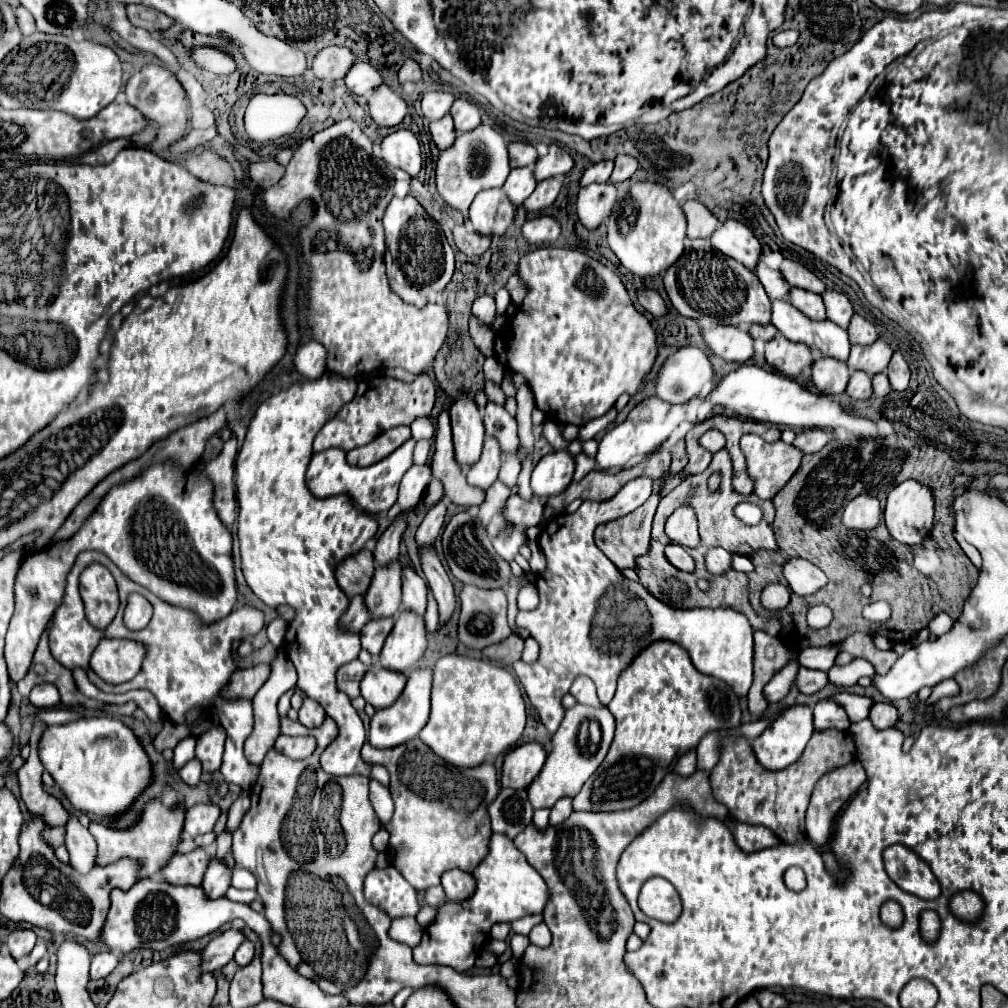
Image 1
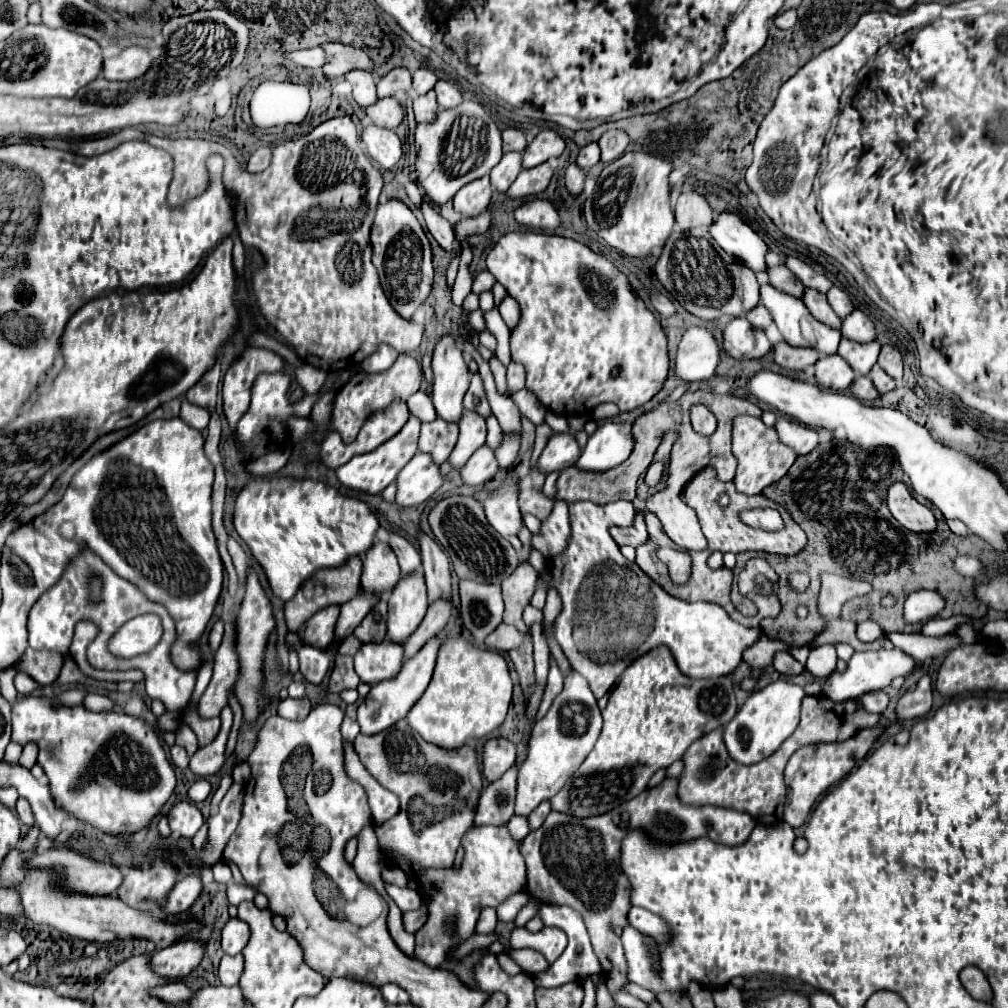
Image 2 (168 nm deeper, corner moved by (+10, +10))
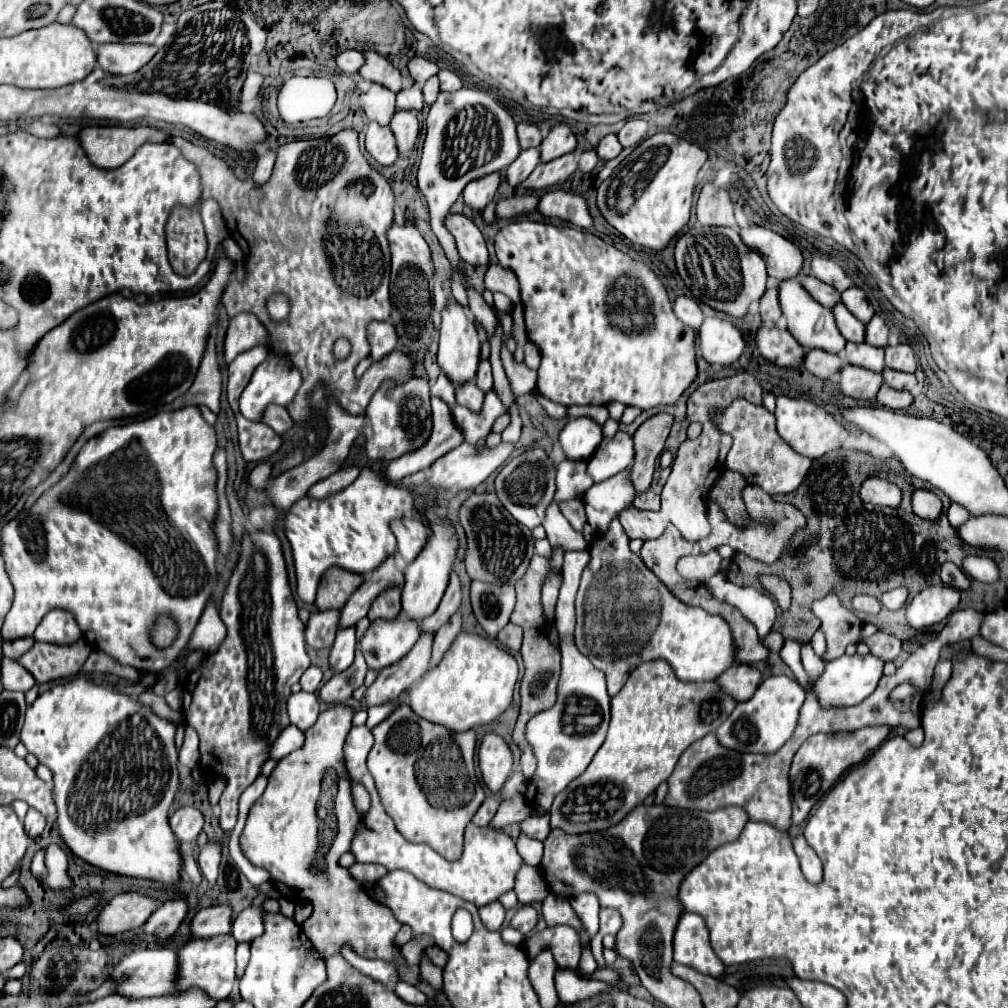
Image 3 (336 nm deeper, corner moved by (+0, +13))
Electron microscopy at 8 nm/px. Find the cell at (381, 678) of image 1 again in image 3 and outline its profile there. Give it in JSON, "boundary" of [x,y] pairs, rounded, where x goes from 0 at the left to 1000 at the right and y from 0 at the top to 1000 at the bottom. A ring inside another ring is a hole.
{"boundary":[[[399,608],[389,616],[369,616],[365,626],[357,634],[357,646],[365,662],[377,666],[397,656],[417,632],[415,624],[415,618],[411,614],[403,614]]]}

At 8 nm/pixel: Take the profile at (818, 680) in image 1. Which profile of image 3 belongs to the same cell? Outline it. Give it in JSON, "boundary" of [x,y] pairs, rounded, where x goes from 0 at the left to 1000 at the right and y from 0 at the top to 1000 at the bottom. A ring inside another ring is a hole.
{"boundary":[[[764,626],[758,634],[754,634],[754,638],[760,642],[760,644],[764,644],[766,648],[772,648],[774,644],[776,644],[776,638],[778,638],[778,632],[774,630],[774,628],[770,628],[770,626]]]}

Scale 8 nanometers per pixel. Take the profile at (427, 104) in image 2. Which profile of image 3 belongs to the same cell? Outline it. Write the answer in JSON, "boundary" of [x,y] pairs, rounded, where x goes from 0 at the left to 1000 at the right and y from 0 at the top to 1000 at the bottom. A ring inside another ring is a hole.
{"boundary":[[[431,74],[431,78],[425,78],[421,84],[419,84],[419,92],[421,92],[421,100],[425,104],[429,104],[437,92],[437,86],[435,86],[435,76]]]}

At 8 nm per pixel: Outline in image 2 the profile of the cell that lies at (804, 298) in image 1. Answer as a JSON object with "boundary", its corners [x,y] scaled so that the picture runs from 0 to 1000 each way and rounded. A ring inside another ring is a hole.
{"boundary":[[[800,286],[798,288],[798,294],[796,294],[796,300],[798,300],[798,304],[802,306],[802,310],[810,317],[813,317],[813,319],[817,319],[817,321],[821,321],[825,325],[833,325],[835,317],[827,312],[827,308],[823,306],[823,302],[821,302],[821,298],[819,298],[817,292],[813,292],[812,288]]]}

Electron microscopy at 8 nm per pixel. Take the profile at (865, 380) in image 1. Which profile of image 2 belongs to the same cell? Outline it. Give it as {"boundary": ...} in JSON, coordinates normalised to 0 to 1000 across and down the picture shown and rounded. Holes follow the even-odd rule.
{"boundary":[[[849,373],[847,379],[845,379],[845,383],[843,383],[843,389],[849,395],[853,395],[853,397],[867,397],[871,393],[871,389],[869,389],[863,373]]]}

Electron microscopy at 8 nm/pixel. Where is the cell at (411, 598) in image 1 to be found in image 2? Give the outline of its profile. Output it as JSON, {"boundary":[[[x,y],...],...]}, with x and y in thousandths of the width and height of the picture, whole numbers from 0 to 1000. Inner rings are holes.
{"boundary":[[[387,530],[385,540],[389,542],[391,550],[395,552],[395,560],[399,565],[399,571],[403,569],[411,569],[411,567],[419,567],[419,558],[417,558],[417,548],[399,532],[395,530]]]}

